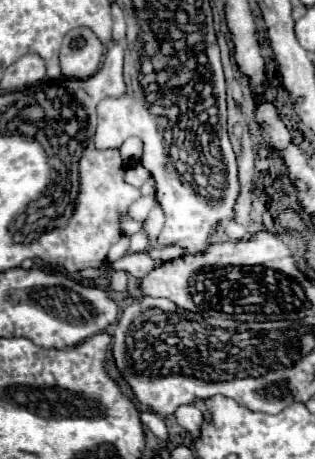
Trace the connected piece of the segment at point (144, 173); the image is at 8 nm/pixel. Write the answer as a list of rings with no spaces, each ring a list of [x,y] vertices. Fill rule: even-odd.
[[[134,164],[128,166],[125,181],[134,186],[142,186],[149,175],[150,173],[142,165]]]

